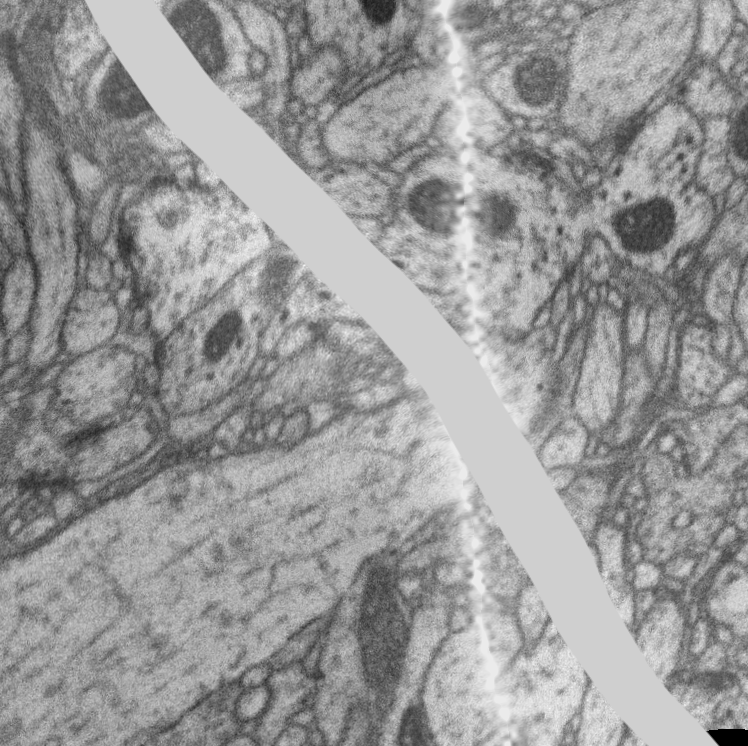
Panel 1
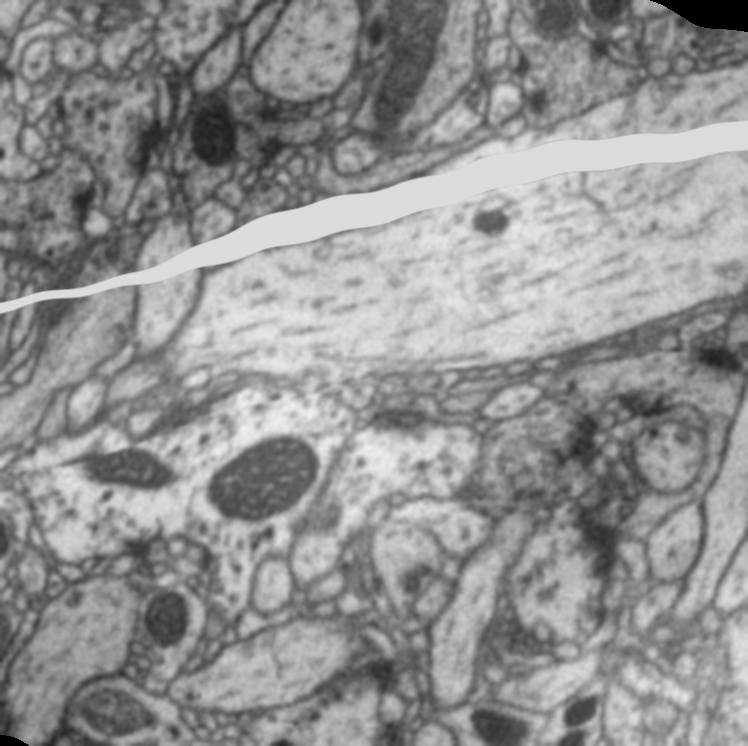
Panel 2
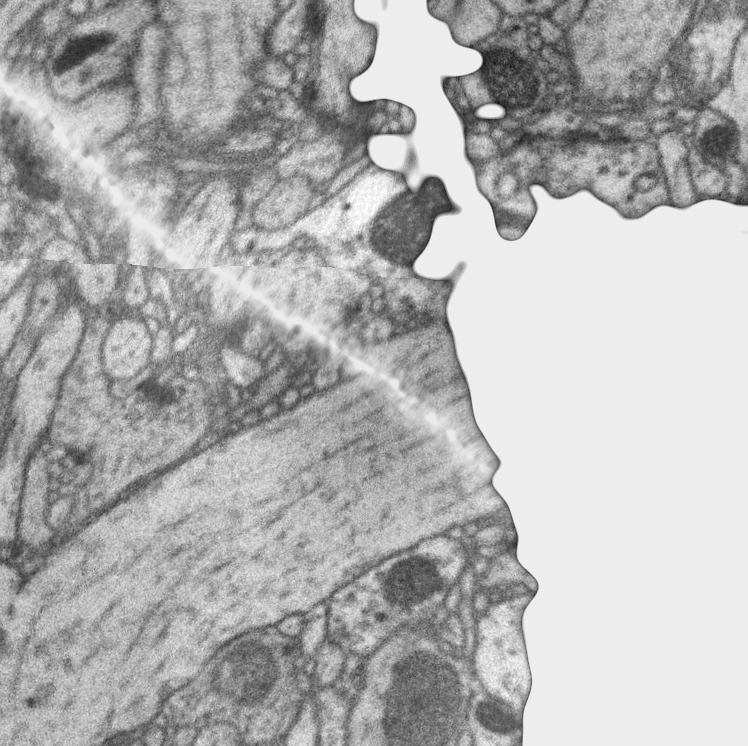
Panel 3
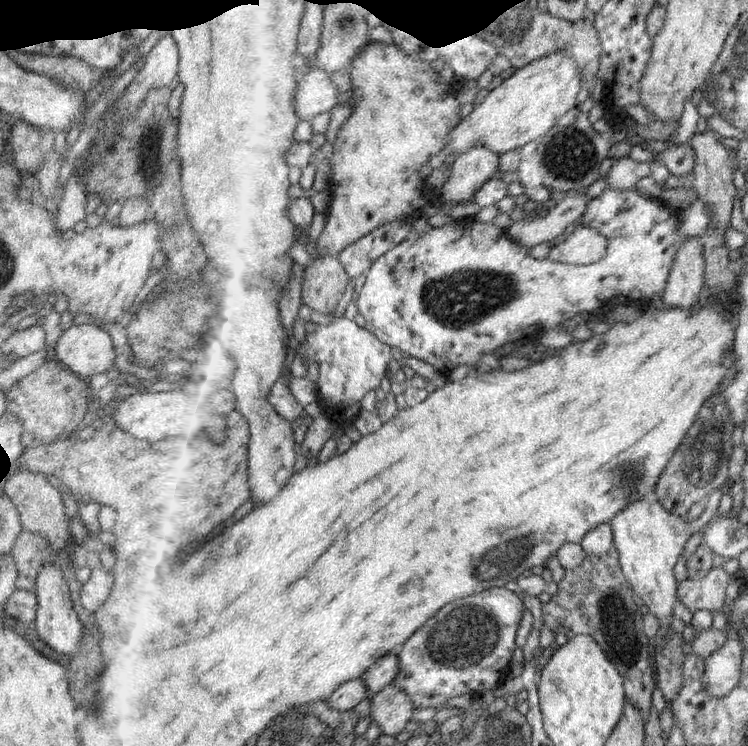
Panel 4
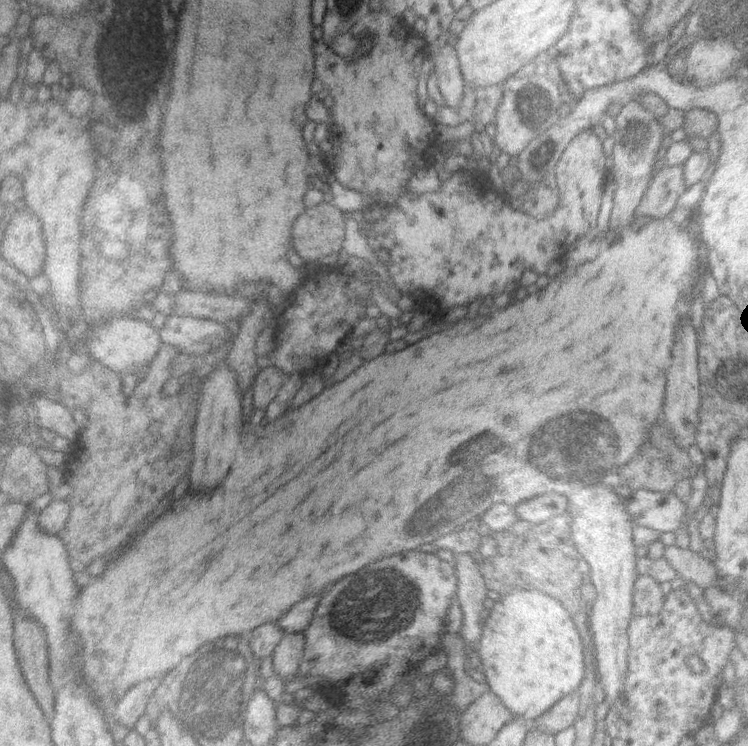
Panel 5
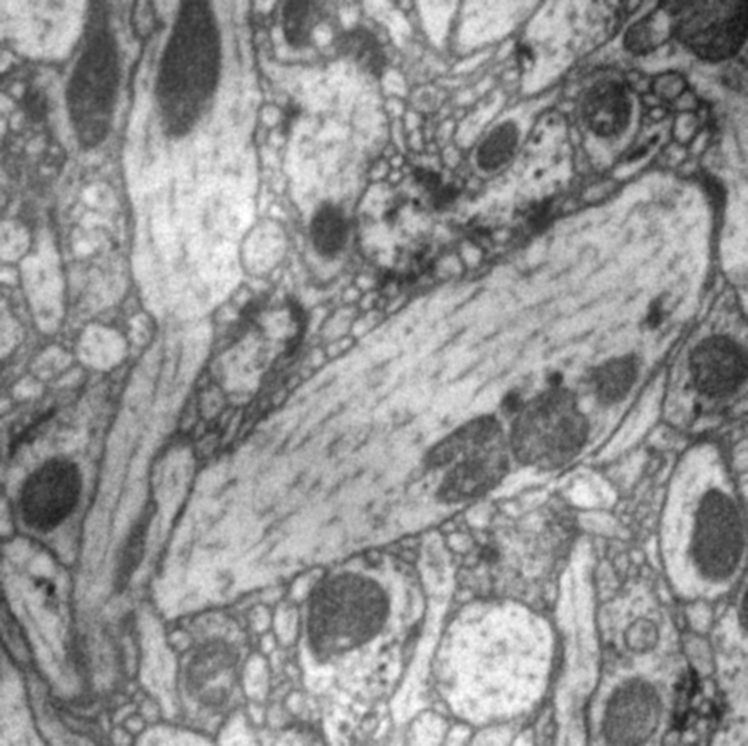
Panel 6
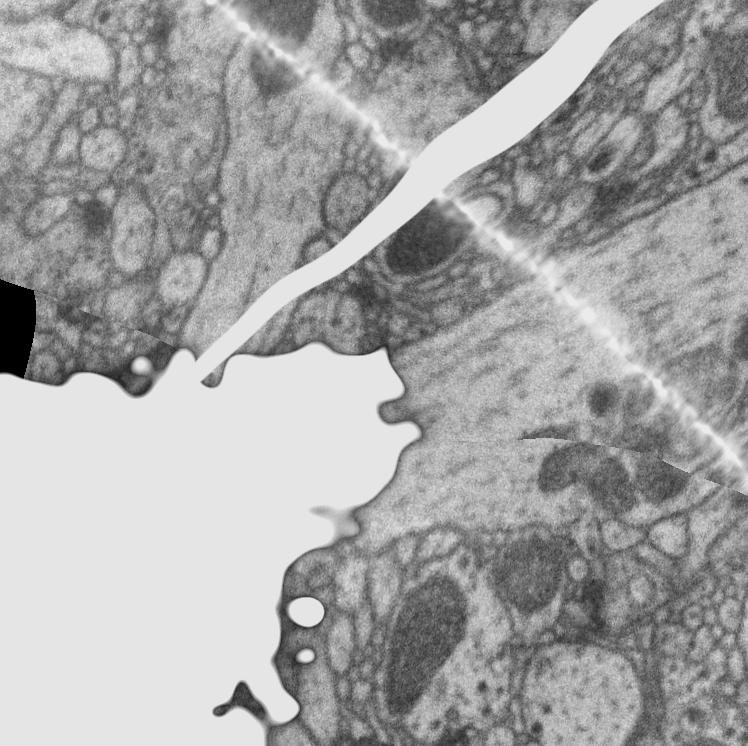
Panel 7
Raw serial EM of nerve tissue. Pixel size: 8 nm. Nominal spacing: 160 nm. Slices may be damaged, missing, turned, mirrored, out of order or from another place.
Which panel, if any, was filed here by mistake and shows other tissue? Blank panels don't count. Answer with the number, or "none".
none

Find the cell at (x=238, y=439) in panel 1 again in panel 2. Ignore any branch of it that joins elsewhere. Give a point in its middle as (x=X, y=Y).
(x=510, y=400)

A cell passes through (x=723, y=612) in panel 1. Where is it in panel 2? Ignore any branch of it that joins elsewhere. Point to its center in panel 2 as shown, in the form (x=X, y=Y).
(x=75, y=53)

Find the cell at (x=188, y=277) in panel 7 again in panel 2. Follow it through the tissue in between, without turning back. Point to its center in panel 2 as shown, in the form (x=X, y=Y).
(x=668, y=453)

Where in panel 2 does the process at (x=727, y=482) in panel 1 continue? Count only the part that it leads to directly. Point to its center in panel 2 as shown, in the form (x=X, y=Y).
(x=113, y=122)

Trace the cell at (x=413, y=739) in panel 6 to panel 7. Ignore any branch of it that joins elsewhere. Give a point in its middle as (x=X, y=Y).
(x=500, y=744)

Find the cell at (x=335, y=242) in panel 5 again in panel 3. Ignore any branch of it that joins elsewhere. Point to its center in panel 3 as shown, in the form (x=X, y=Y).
(x=289, y=201)

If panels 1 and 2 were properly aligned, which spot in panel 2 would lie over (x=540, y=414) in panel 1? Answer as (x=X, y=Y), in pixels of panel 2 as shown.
(x=241, y=291)

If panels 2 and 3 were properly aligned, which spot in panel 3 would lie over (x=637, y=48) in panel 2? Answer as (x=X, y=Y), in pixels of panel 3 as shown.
(x=174, y=744)

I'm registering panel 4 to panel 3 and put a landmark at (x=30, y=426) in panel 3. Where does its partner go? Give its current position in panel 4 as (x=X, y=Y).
(x=52, y=500)

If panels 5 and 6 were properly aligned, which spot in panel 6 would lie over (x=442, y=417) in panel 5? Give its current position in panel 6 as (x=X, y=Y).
(x=422, y=408)

